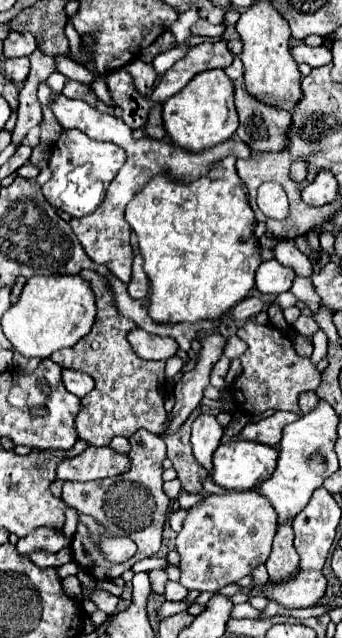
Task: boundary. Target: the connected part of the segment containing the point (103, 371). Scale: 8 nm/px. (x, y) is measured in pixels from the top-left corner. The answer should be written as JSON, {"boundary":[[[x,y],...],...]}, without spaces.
{"boundary":[[[83,270],[81,276],[91,282],[91,288],[97,298],[97,320],[93,330],[79,340],[79,344],[71,348],[63,348],[51,354],[61,368],[81,370],[93,376],[95,390],[81,398],[81,410],[75,418],[75,428],[79,440],[91,446],[107,446],[113,436],[133,436],[139,428],[163,436],[167,432],[167,412],[163,408],[165,400],[165,362],[151,362],[139,358],[127,334],[137,328],[133,320],[127,320],[119,314],[113,302],[113,292],[109,286],[107,276],[95,270]]]}

